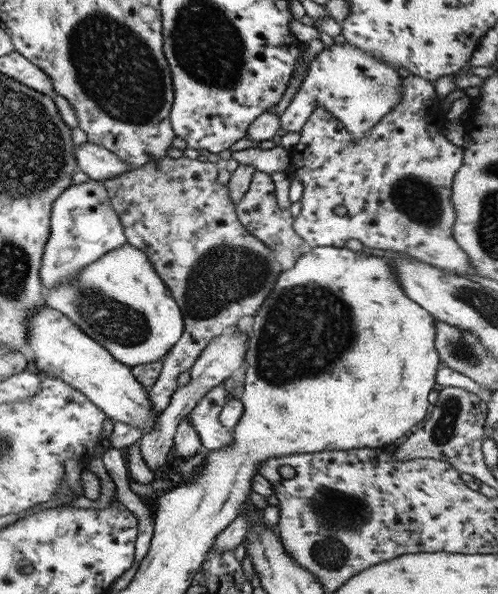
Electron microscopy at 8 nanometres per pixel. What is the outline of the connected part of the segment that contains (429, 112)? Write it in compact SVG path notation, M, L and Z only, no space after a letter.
M411 75L401 79L401 100L395 104L395 107L393 107L389 113L385 113L385 115L367 131L367 135L363 135L363 139L357 139L357 141L351 139L351 133L349 133L347 129L344 129L341 123L325 110L325 108L319 105L315 106L313 112L309 114L302 128L298 131L299 140L297 144L289 149L291 167L289 167L287 172L291 179L297 179L302 185L302 194L298 199L301 202L301 208L299 215L293 218L293 231L295 231L309 247L342 247L345 245L345 241L357 239L357 241L360 241L365 247L403 252L416 260L421 260L423 263L439 269L455 271L455 273L465 273L465 275L475 275L473 266L469 264L469 256L465 254L465 251L459 248L459 244L453 240L453 236L451 235L451 229L453 223L455 223L455 210L453 210L450 199L451 185L453 175L455 175L455 172L461 165L463 149L457 147L457 145L453 145L453 143L441 133L441 122L440 100L436 98L434 84L423 78Z

